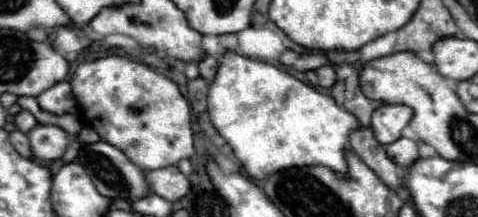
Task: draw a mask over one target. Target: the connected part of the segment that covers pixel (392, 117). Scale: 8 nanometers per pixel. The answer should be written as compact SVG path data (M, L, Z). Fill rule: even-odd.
M381 105L381 109L373 113L373 123L371 123L377 141L383 145L397 141L401 137L403 127L409 125L411 117L413 109L407 105Z

